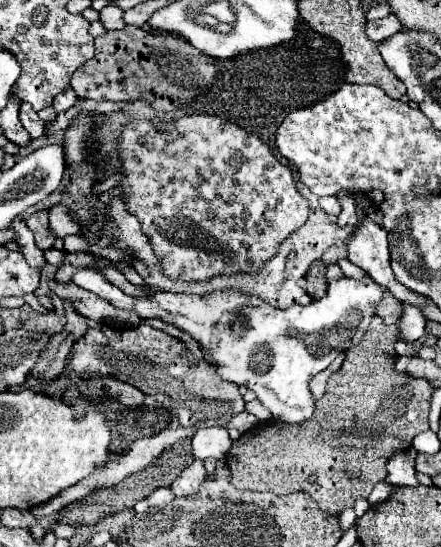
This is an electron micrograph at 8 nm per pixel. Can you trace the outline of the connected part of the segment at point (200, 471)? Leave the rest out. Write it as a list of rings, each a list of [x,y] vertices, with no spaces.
[[[194,461],[188,469],[184,469],[180,473],[180,477],[176,477],[176,481],[172,483],[172,491],[176,497],[188,497],[188,495],[194,495],[198,493],[200,489],[200,483],[204,481],[204,465],[202,461]]]

